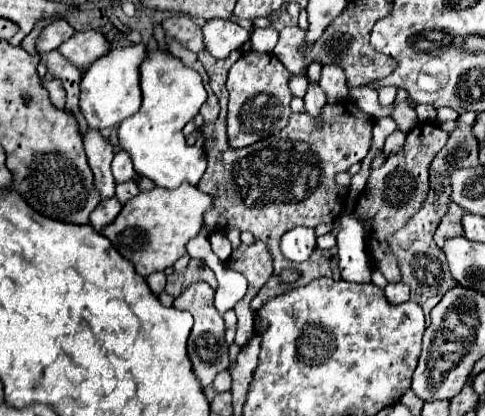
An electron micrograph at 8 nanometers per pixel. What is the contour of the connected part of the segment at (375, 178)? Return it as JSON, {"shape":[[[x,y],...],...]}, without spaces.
{"shape":[[[419,122],[413,130],[409,130],[405,146],[401,152],[387,156],[385,164],[379,170],[371,170],[371,178],[367,188],[357,200],[357,216],[365,228],[365,244],[369,258],[377,266],[377,270],[389,282],[401,282],[401,270],[397,256],[391,252],[389,236],[393,236],[399,228],[407,224],[407,220],[421,208],[423,200],[429,194],[429,168],[437,152],[447,144],[449,134],[433,122]]]}

